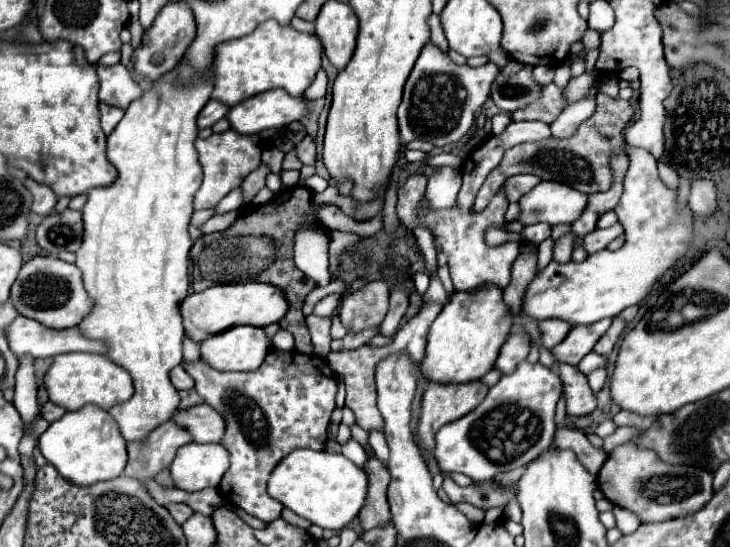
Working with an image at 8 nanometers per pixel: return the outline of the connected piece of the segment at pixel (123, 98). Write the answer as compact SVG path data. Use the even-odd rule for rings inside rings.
M116 63L112 67L96 65L96 73L100 77L100 101L108 105L126 109L130 101L142 95L142 89L130 77L128 69L122 63Z

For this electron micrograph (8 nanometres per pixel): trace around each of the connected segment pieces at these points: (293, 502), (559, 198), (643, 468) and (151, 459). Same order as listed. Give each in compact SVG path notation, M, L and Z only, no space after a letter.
M296 449L286 459L278 463L278 467L272 471L268 481L268 493L278 499L284 507L292 509L300 517L308 519L310 523L322 527L322 529L334 529L340 531L352 523L352 519L358 517L366 503L368 495L368 475L362 467L350 463L344 455L332 455L328 451L312 451L312 449Z
M540 181L530 193L526 193L518 201L522 209L520 223L574 223L586 209L586 199L586 193L580 193L570 185L558 181Z
M628 441L612 449L612 453L608 455L598 473L598 487L612 505L636 513L642 523L654 523L684 517L702 509L714 493L712 479L714 473L706 469L662 463L662 459L654 455L654 451L638 447L634 441Z
M172 421L162 423L148 435L146 443L128 443L128 465L124 475L140 481L152 479L158 471L166 469L176 451L190 441L194 439L182 425Z

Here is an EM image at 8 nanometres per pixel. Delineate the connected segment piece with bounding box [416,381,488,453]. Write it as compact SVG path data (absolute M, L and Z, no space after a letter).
M480 381L474 383L464 383L464 385L438 385L438 383L428 383L424 393L422 393L422 407L416 423L416 437L420 443L420 449L426 453L434 451L434 437L438 429L446 423L452 423L456 419L462 419L462 415L468 415L472 409L476 409L482 399L486 397L488 387L482 385Z

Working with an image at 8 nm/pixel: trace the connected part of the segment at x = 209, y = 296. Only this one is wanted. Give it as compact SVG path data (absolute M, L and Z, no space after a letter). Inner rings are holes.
M230 283L230 285L214 285L200 293L188 295L180 303L180 313L184 319L186 337L202 343L210 335L222 333L232 329L234 325L252 325L252 327L266 327L276 323L286 313L286 299L284 293L266 283Z

